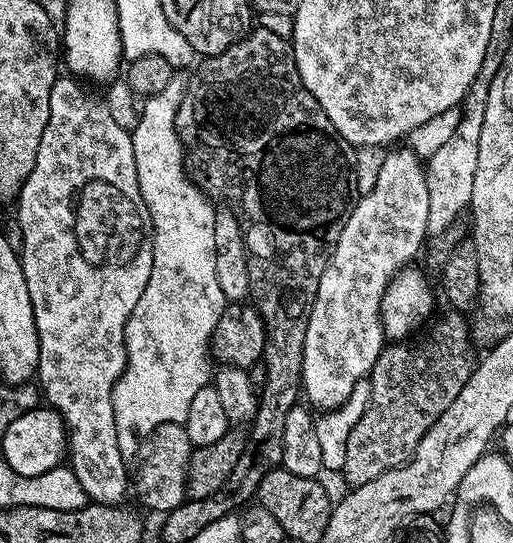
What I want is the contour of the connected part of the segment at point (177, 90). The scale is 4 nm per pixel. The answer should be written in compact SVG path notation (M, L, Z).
M174 73L171 81L167 81L167 85L163 85L163 89L159 93L148 96L140 104L137 123L131 130L139 187L153 222L153 264L151 265L151 277L147 281L147 289L143 289L143 297L139 297L135 309L131 309L131 317L125 326L125 371L114 389L117 393L117 403L121 403L121 437L119 439L119 447L133 447L133 443L137 443L137 439L133 439L133 435L137 435L137 431L147 431L152 436L158 427L164 425L161 419L173 419L176 423L184 424L187 417L187 409L191 409L191 397L195 397L195 393L199 393L199 389L210 386L211 367L209 371L209 351L211 355L211 340L214 338L217 323L227 311L227 307L225 307L227 306L225 294L223 289L219 289L219 281L215 278L215 217L213 216L215 207L214 204L209 204L208 197L189 180L189 175L185 172L187 148L181 141L180 133L177 132L177 110L183 101L187 86L186 76L183 77L181 75L184 74Z

